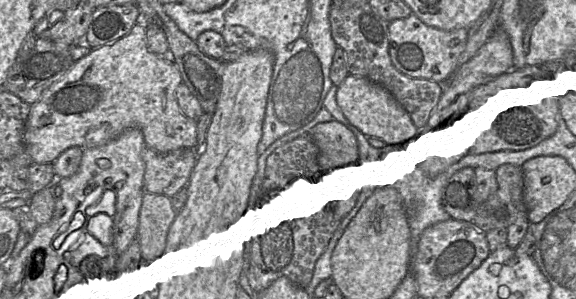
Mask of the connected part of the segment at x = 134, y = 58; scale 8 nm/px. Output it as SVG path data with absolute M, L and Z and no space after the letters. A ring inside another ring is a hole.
M141 16L140 22L133 27L127 36L112 44L99 48L92 48L92 51L87 56L75 61L72 68L60 80L54 82L52 85L46 88L41 94L39 100L30 105L30 112L27 118L24 133L25 151L29 154L33 163L53 165L53 163L63 152L72 147L79 147L83 150L99 148L115 140L123 132L132 128L139 129L143 133L147 148L154 150L159 154L168 154L178 150L195 150L198 145L197 123L186 118L181 113L176 97L176 91L182 83L181 73L171 56L158 56L148 49L147 25L142 22Z

